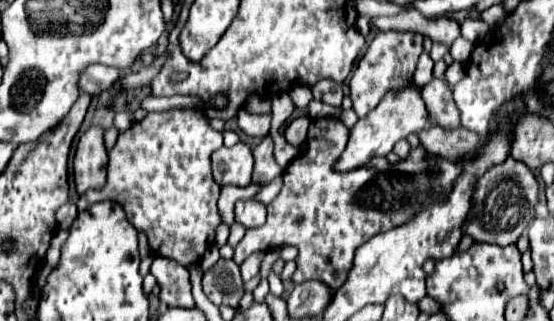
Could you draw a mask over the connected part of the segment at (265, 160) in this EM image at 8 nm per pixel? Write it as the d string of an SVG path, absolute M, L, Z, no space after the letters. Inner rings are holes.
M268 136L260 146L254 148L254 176L252 178L256 182L266 184L266 182L274 180L278 174L282 174L282 168L274 160L274 142Z

